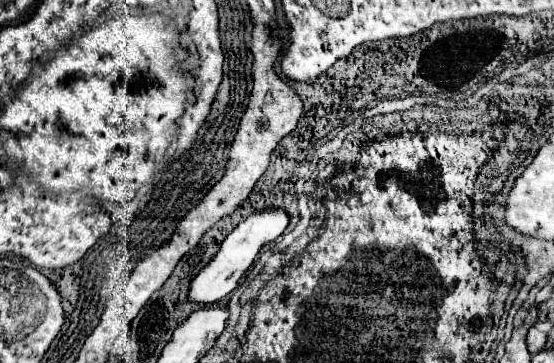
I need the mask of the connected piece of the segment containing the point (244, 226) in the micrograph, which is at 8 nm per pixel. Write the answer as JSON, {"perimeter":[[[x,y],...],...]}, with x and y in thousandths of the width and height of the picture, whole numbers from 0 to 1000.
{"perimeter":[[[484,567],[484,573],[469,579],[469,584],[458,584],[444,606],[437,606],[404,656],[404,667],[401,667],[394,700],[383,711],[383,722],[375,733],[368,733],[357,749],[357,760],[350,766],[350,777],[343,782],[343,826],[372,843],[372,837],[390,837],[408,810],[415,810],[430,788],[430,771],[440,760],[440,749],[455,733],[455,722],[466,705],[469,683],[480,678],[484,667],[498,661],[516,634],[520,612],[523,612],[523,595],[516,590],[516,579],[513,573],[498,573],[498,567]]]}

